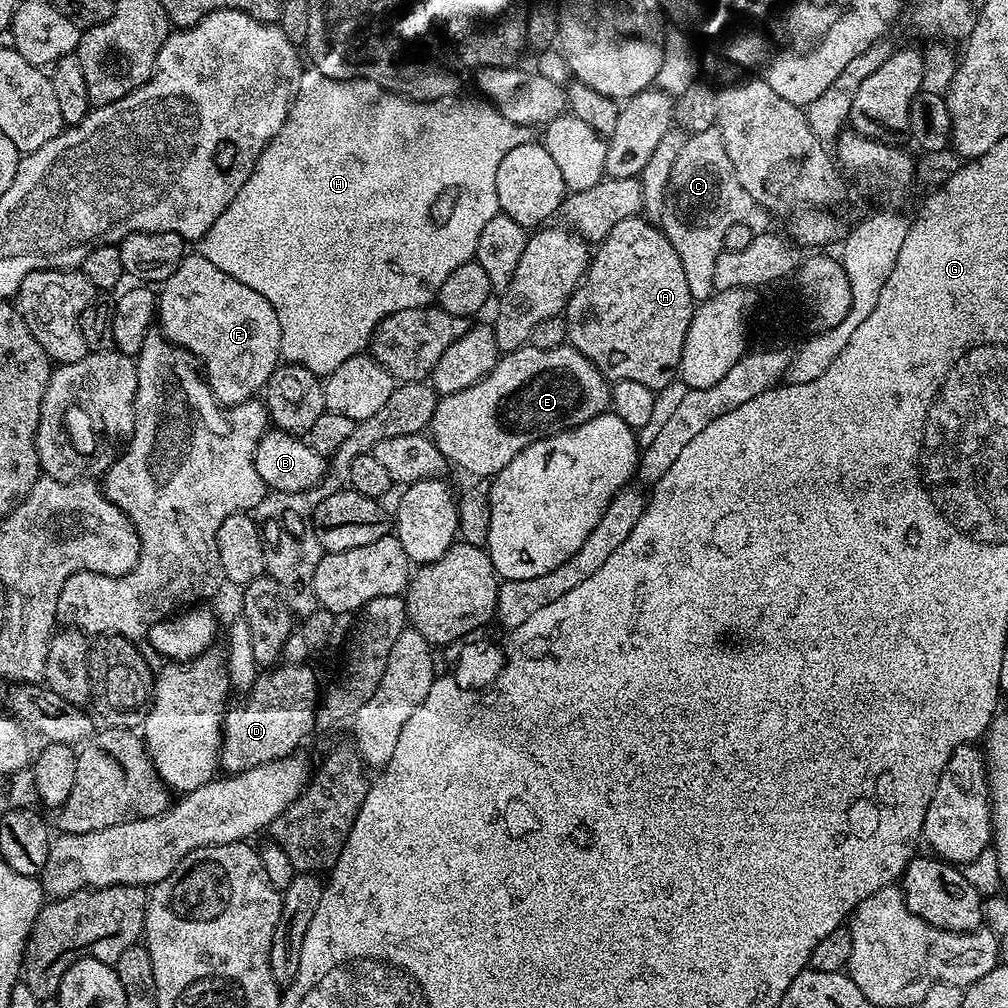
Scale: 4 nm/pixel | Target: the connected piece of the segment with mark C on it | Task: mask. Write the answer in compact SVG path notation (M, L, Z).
M719 128L691 133L686 146L682 146L682 154L678 154L678 162L674 162L664 215L658 224L670 246L678 250L678 258L682 258L682 270L686 273L693 301L703 302L713 295L716 288L714 265L724 251L726 230L745 223L752 211L752 199L742 190L742 182L738 182L734 162L730 162L730 154L726 154L726 142Z

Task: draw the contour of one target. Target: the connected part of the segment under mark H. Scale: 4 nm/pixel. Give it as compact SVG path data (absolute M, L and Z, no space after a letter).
M315 70L301 71L300 85L296 87L292 97L292 105L282 130L278 130L278 134L274 134L274 138L264 147L250 178L246 178L242 190L238 190L238 194L234 194L234 202L230 202L230 206L226 206L226 210L222 210L222 214L218 214L218 222L214 222L214 226L210 226L210 230L206 230L206 234L198 242L199 255L214 262L214 266L218 266L218 270L222 270L222 274L230 274L230 278L238 278L238 282L242 282L242 286L250 286L250 290L258 290L258 294L262 294L262 298L266 298L266 302L270 302L270 306L274 306L274 314L278 314L278 326L282 330L280 354L287 363L297 364L310 370L315 376L327 378L334 370L338 370L338 366L342 366L342 362L346 362L346 358L359 356L369 347L374 330L387 316L398 310L429 307L439 297L442 282L446 282L446 278L450 278L450 274L454 274L454 270L458 270L458 266L469 263L475 257L478 238L482 235L482 226L486 226L486 222L490 222L490 218L494 218L500 212L498 190L496 189L498 166L502 163L502 158L506 158L506 154L510 154L510 150L514 150L514 146L529 143L533 139L534 132L532 128L523 128L510 122L497 108L493 108L487 102L481 102L479 99L476 99L477 101L456 99L414 100L405 98L395 91L389 90L385 85L376 84L372 80L335 80Z

